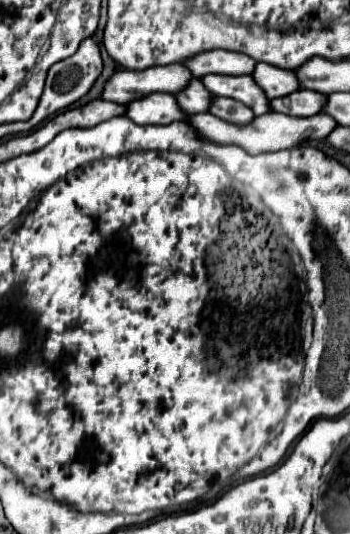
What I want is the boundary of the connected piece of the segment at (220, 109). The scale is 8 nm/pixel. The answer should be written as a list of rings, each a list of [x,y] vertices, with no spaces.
[[[213,96],[211,98],[211,106],[209,112],[215,114],[221,120],[233,122],[233,124],[247,124],[253,120],[253,110],[249,110],[249,106],[233,100],[233,98],[221,98],[221,96]]]

